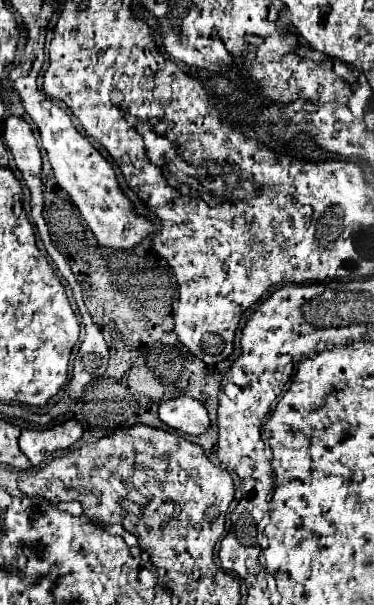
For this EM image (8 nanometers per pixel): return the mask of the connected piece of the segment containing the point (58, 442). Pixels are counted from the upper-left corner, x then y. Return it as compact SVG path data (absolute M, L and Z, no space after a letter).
M74 418L48 428L48 430L32 430L24 428L20 434L20 450L28 456L28 460L38 466L44 458L52 456L56 450L64 450L72 446L82 436L82 424Z

